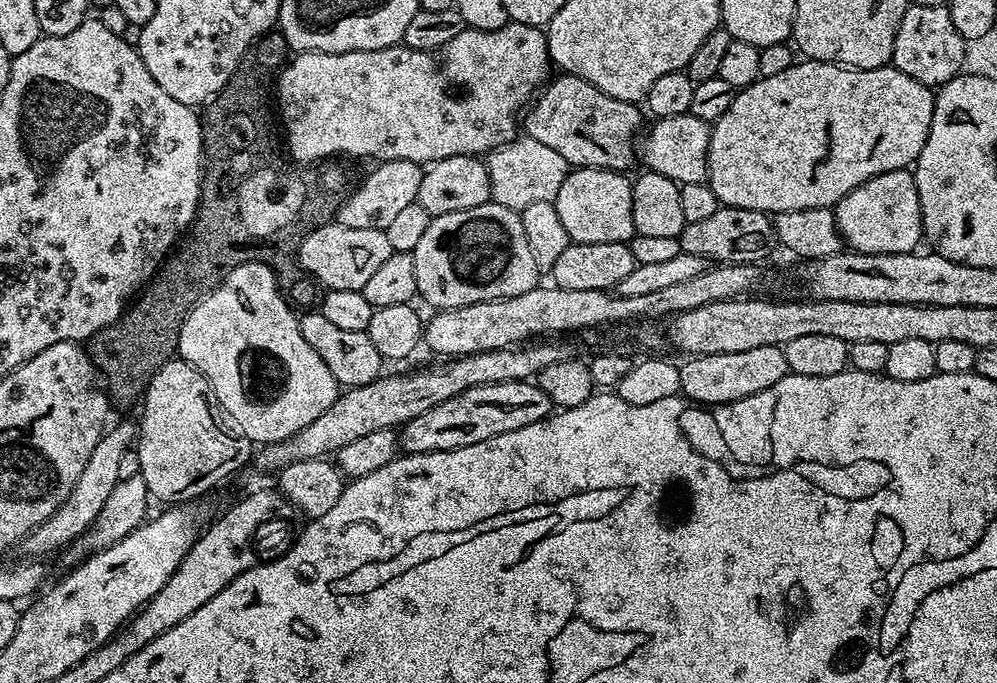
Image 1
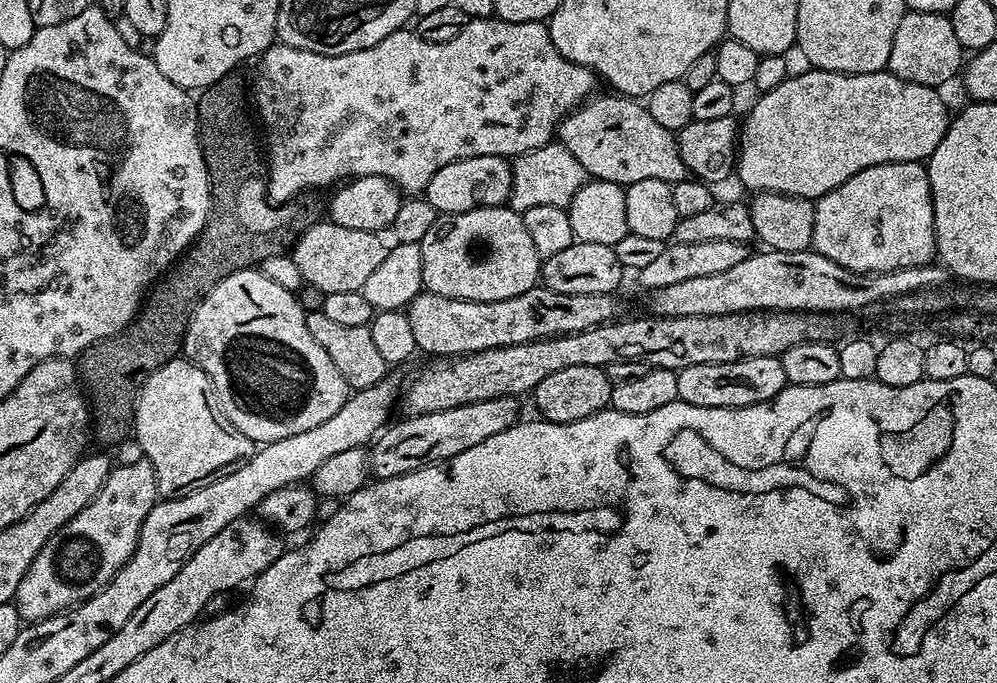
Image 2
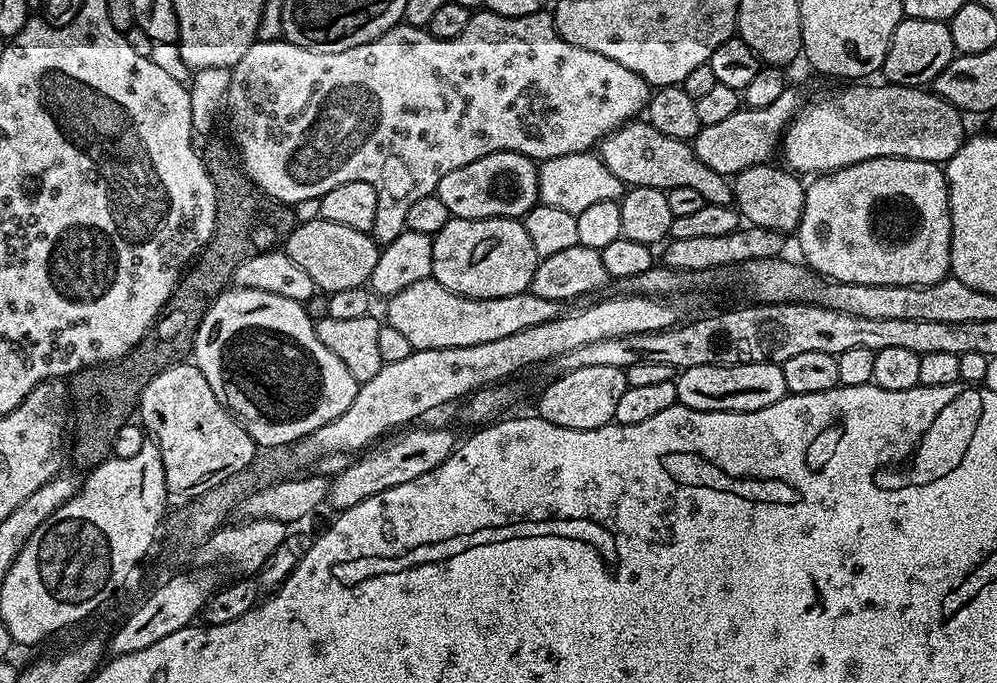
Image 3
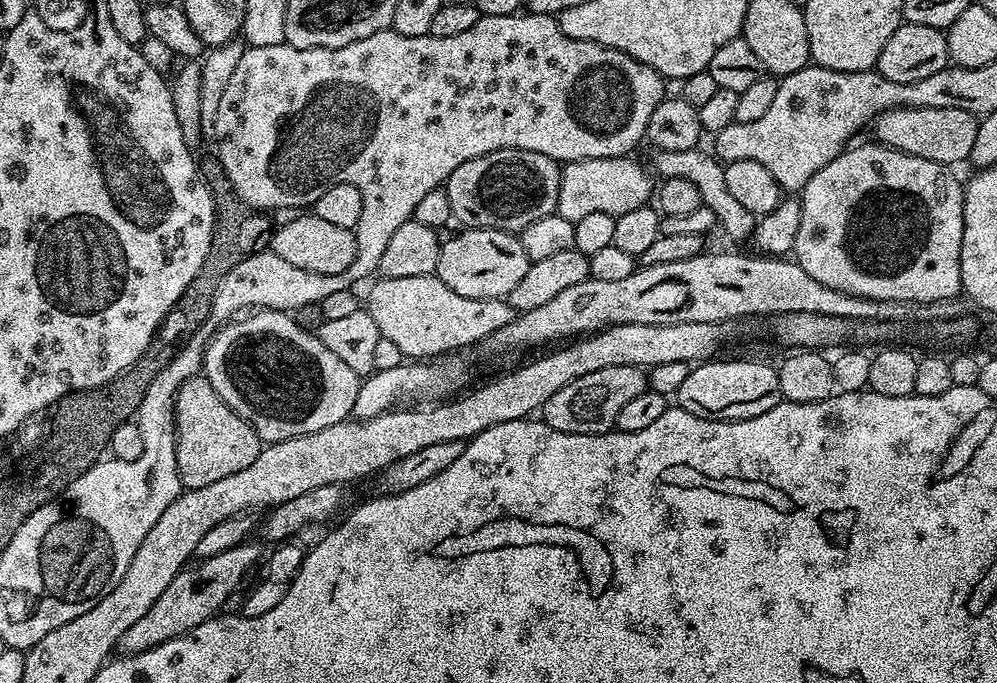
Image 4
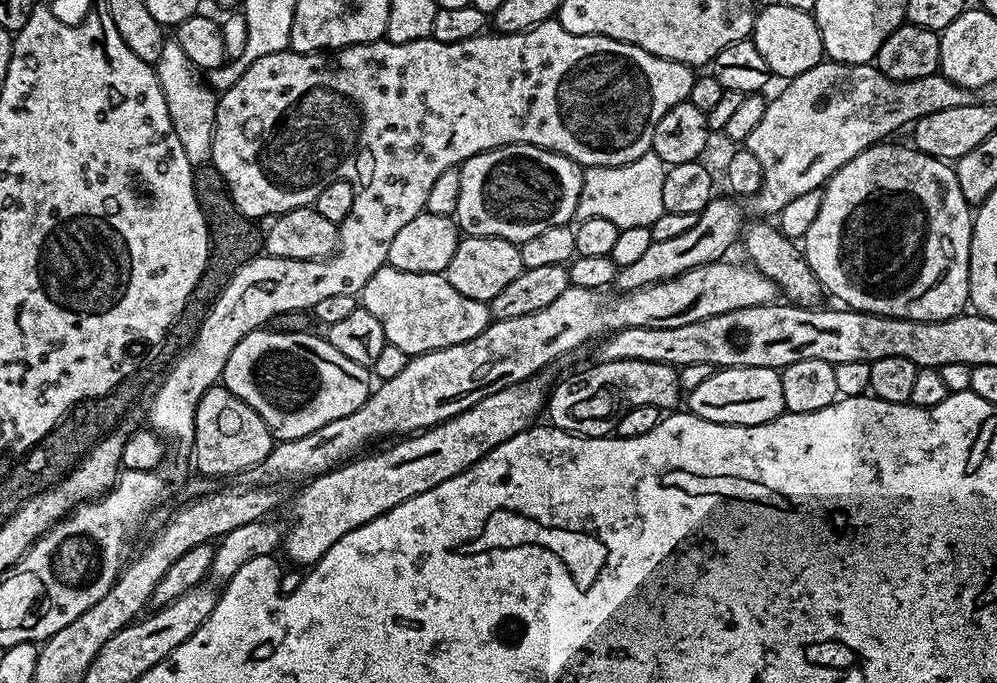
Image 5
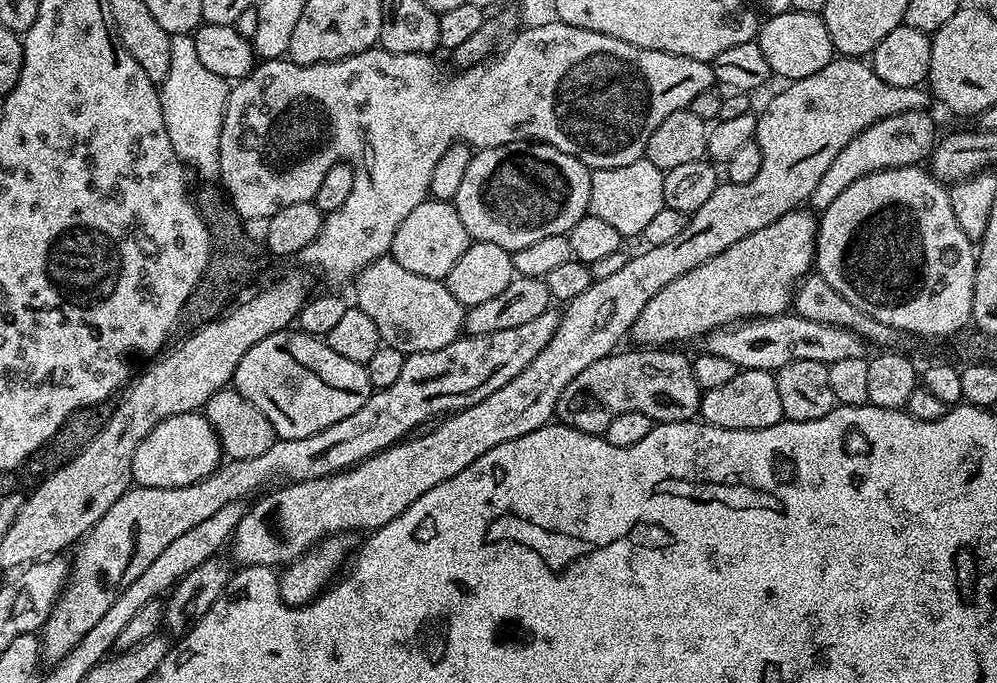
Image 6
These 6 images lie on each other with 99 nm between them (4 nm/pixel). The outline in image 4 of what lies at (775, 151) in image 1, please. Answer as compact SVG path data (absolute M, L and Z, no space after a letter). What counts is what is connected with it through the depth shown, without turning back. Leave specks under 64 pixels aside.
M891 108L888 112L881 112L874 121L875 139L887 148L897 148L899 152L914 154L918 158L930 158L930 162L949 166L957 166L968 160L970 150L974 150L974 137L978 135L979 125L980 120L974 114L953 108Z

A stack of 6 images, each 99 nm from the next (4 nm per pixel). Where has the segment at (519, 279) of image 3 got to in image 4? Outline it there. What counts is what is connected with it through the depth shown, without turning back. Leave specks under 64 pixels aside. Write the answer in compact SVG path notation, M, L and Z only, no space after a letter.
M464 228L457 236L443 241L438 254L435 275L439 276L454 294L479 300L507 298L518 286L529 266L526 250L522 250L519 235L503 232L500 228Z

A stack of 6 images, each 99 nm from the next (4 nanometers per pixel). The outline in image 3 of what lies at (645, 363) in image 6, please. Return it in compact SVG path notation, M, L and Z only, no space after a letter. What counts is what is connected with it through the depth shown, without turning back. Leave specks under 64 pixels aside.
M582 366L555 377L553 384L544 388L535 411L546 422L574 430L594 430L616 419L618 402L628 389L628 379L618 366Z

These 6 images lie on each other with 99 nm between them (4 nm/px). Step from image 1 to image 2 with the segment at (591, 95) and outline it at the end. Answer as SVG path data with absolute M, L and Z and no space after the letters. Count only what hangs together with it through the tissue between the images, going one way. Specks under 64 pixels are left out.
M619 94L600 95L569 112L558 129L559 143L581 162L589 177L614 182L623 188L647 178L673 184L689 177L677 148L675 133L659 125L651 117L647 105Z

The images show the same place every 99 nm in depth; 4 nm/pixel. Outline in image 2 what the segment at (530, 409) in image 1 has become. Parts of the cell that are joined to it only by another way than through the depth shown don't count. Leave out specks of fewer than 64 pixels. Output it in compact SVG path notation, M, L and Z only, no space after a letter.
M507 396L454 406L454 410L438 410L438 414L405 415L397 424L389 423L372 441L368 452L371 475L377 480L385 480L454 458L454 454L462 454L462 450L470 450L470 446L478 446L478 442L486 442L486 438L502 434L502 430L518 423L522 416L520 404L517 397Z

